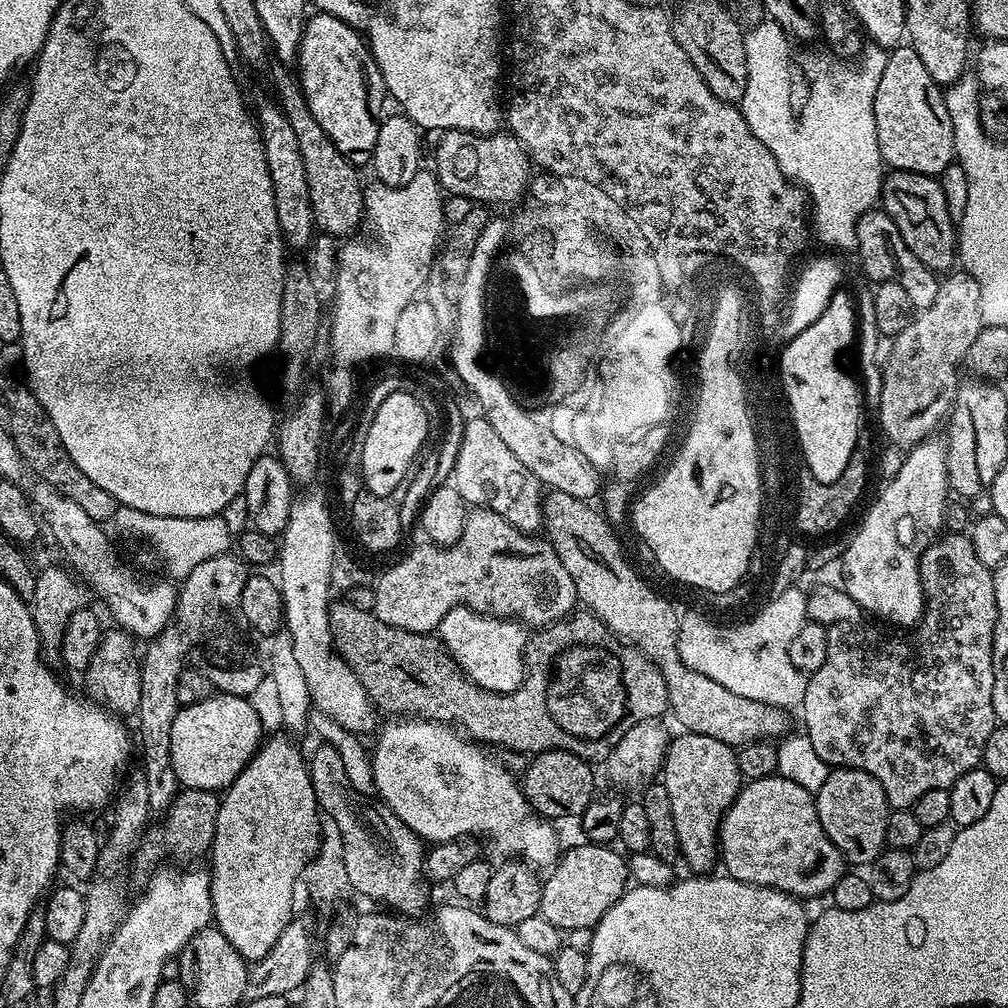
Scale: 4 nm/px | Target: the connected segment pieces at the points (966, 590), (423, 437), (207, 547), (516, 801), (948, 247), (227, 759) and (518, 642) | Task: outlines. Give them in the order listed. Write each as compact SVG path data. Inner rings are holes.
M949 531L933 540L932 545L922 554L920 581L924 591L924 615L921 616L919 624L915 625L907 634L900 634L900 637L892 636L889 640L883 640L879 630L868 625L869 617L864 609L858 606L858 602L854 602L854 598L850 598L850 594L845 592L843 587L816 589L813 587L808 594L808 620L821 624L827 629L828 649L826 650L826 660L822 663L821 668L807 677L808 685L802 705L802 711L804 711L803 731L810 742L814 744L815 753L829 766L857 768L873 775L881 783L889 805L893 809L911 809L912 805L918 802L918 798L922 798L922 794L939 788L949 789L955 780L962 778L962 774L977 767L984 758L986 738L990 738L990 734L996 729L998 723L994 710L994 662L992 661L994 626L998 618L998 606L994 598L993 569L982 566L978 554L974 554L971 535Z
M408 392L390 394L390 398L378 406L374 422L370 422L366 442L362 442L362 478L365 489L385 496L401 487L409 479L422 449L428 443L427 416L422 402L418 402L418 398Z
M123 506L117 507L114 524L117 524L128 536L137 536L145 540L160 555L167 574L172 578L183 578L194 570L194 566L206 562L211 556L223 556L229 551L228 543L233 543L234 532L228 529L223 515L206 518L170 518L158 514L146 514L142 510L134 510Z
M392 718L384 729L379 729L376 753L371 753L372 783L381 801L398 816L406 826L433 845L459 840L460 837L481 838L489 836L492 848L504 858L522 858L523 863L537 870L547 869L562 855L562 843L556 837L549 821L535 811L524 796L521 781L516 780L491 756L487 747L473 742L455 727L438 720L419 718Z
M892 170L885 175L880 194L882 210L892 219L894 226L898 226L898 234L902 234L902 242L910 246L910 254L914 254L914 258L918 258L918 262L922 262L922 266L926 266L932 272L947 273L958 260L958 224L950 218L950 210L946 206L946 194L942 194L939 179L917 172Z
M213 694L197 704L183 705L172 727L172 769L184 788L219 793L238 778L265 735L260 716L251 699L243 696ZM264 732L264 733L263 733ZM261 735L261 736L260 736Z
M461 606L442 618L438 635L454 662L484 690L513 692L522 686L530 636L519 619L490 616Z

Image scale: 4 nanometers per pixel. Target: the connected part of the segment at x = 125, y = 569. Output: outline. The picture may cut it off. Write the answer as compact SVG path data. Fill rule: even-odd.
M39 478L33 479L33 481L33 484L27 485L26 488L29 504L36 511L41 525L46 526L46 532L49 532L56 539L57 546L64 551L64 556L67 560L65 563L86 583L95 597L97 595L103 600L115 619L113 620L115 625L137 639L149 640L159 636L165 626L171 623L175 615L179 587L173 581L165 580L166 582L160 586L157 600L150 591L146 590L138 582L131 568L122 564L107 534L100 529L103 527L98 521L90 518L90 514L86 514L86 510L82 510L82 506L78 506L78 502L70 502L70 498L66 498L53 484L48 484Z

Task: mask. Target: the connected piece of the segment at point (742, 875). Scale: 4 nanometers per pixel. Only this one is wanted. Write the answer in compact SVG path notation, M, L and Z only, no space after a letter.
M773 774L747 781L720 823L723 871L736 880L773 888L797 898L831 893L846 871L846 859L819 822L813 793Z

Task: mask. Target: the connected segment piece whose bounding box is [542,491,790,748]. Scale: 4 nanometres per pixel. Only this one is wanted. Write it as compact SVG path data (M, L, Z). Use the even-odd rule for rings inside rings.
M549 491L547 495L543 497L544 501L544 522L543 529L546 533L546 539L549 544L552 545L552 549L558 554L558 558L562 562L562 566L566 566L566 574L570 574L570 578L574 578L574 586L576 587L576 595L579 603L583 605L587 611L591 612L592 615L598 617L611 632L615 633L616 636L620 637L621 640L626 644L632 644L642 654L646 654L648 658L656 663L656 667L660 669L664 681L666 682L666 688L668 690L668 707L671 715L676 715L676 720L680 724L680 728L683 731L690 733L703 734L708 738L717 738L720 742L726 742L728 745L741 748L745 744L752 744L754 741L760 740L776 740L783 737L788 731L788 716L790 716L789 709L779 708L778 706L770 706L766 702L754 702L754 698L742 698L738 694L732 693L730 690L726 690L726 686L721 686L718 682L714 682L714 678L706 678L706 674L698 674L698 670L690 670L690 666L686 666L686 662L680 658L678 646L679 646L679 618L681 613L678 608L675 608L670 601L664 596L659 596L638 573L632 569L630 561L624 557L624 552L620 549L620 540L616 537L618 534L617 529L612 527L605 519L603 511L592 509L593 506L589 501L579 500L574 498L570 494L562 494L561 492Z

